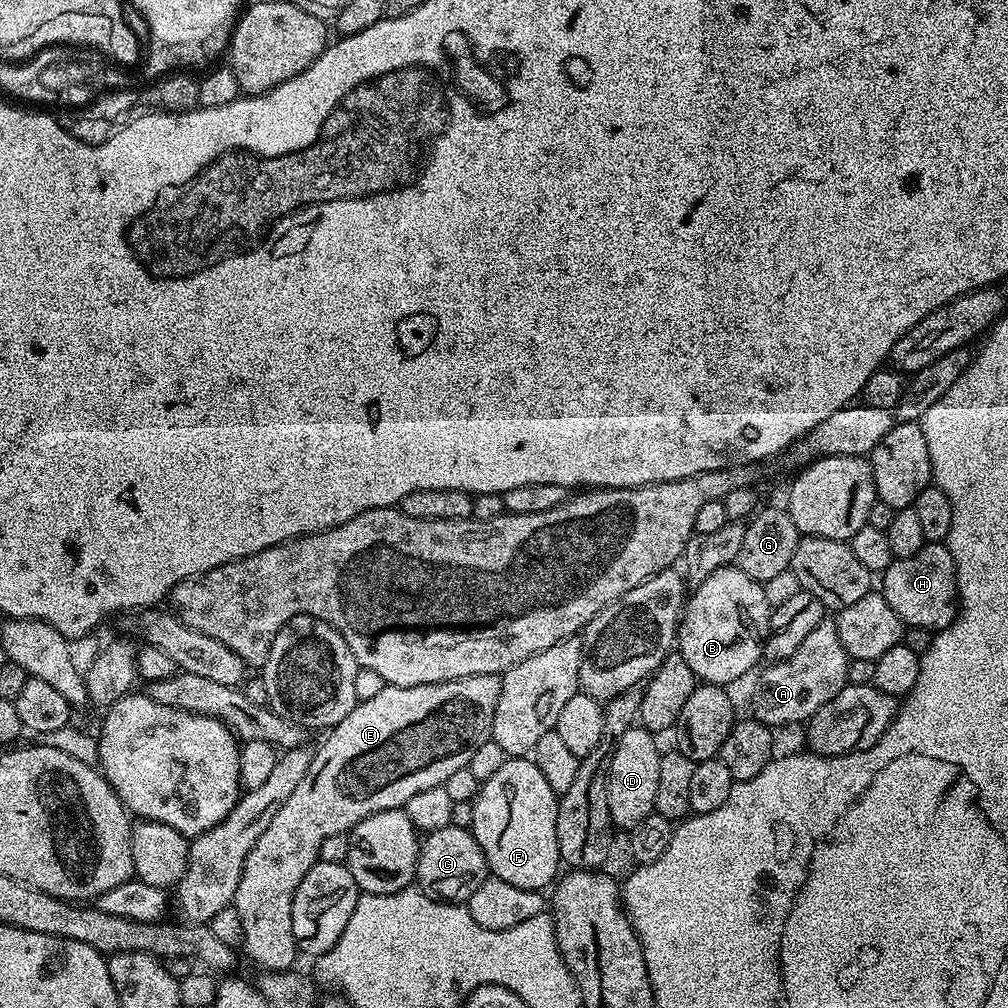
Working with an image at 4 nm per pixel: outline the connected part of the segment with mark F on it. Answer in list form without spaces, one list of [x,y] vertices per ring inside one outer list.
[[[510,758],[494,778],[481,783],[472,806],[474,822],[470,831],[482,846],[491,875],[510,882],[510,886],[535,892],[557,879],[562,868],[556,833],[557,803],[556,792],[550,790],[542,770],[531,758]]]

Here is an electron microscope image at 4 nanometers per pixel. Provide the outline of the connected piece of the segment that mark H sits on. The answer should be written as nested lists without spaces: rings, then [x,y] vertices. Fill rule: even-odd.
[[[927,542],[910,558],[893,559],[892,565],[882,573],[879,591],[890,602],[890,610],[898,614],[907,627],[926,627],[933,634],[950,626],[958,615],[956,595],[956,563],[950,556],[947,543],[929,544]]]

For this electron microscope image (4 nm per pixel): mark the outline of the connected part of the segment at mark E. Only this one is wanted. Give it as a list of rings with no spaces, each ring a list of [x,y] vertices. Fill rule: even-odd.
[[[478,674],[409,688],[385,686],[374,698],[357,702],[350,714],[346,714],[346,718],[342,718],[342,722],[335,724],[325,735],[328,737],[324,745],[313,751],[306,778],[302,778],[298,790],[290,794],[289,805],[295,808],[296,804],[301,818],[308,824],[297,830],[296,840],[280,840],[276,830],[269,830],[263,838],[263,843],[268,844],[269,854],[280,864],[290,863],[292,856],[296,855],[305,856],[308,862],[315,861],[325,836],[347,833],[372,812],[403,809],[404,804],[418,794],[418,790],[443,786],[454,770],[468,767],[474,750],[478,750],[478,746],[491,737],[494,706],[498,706],[499,693],[499,675]]]

